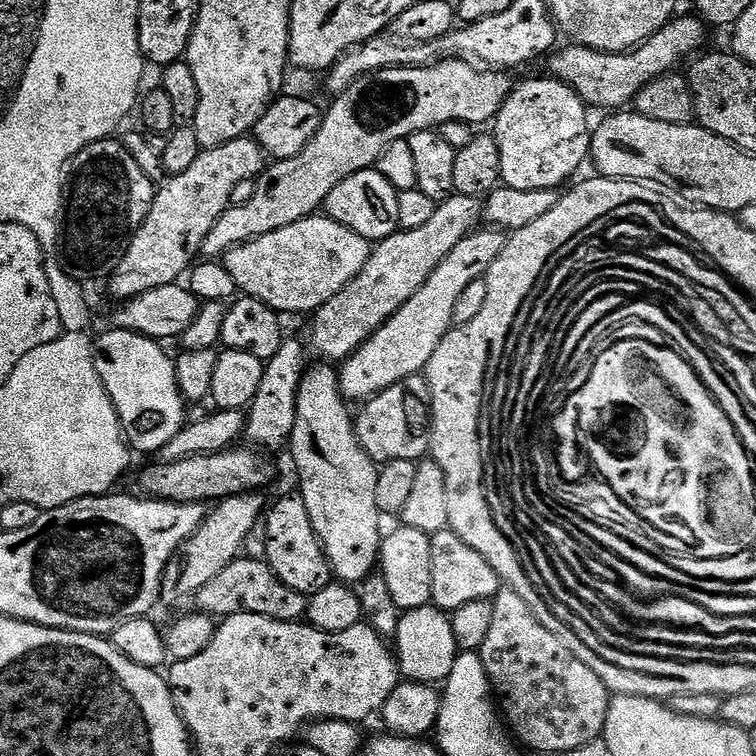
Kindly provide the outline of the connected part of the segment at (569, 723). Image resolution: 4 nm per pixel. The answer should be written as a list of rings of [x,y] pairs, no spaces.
[[[501,587],[492,605],[494,622],[479,653],[511,735],[525,749],[556,754],[578,750],[578,746],[601,739],[610,699],[602,678],[574,658],[566,645],[538,622],[534,610],[512,588]]]

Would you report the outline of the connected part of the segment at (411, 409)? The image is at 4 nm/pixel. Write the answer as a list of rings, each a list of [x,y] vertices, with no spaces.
[[[423,375],[411,376],[386,390],[363,405],[355,417],[356,433],[360,445],[370,454],[377,465],[383,466],[390,460],[421,461],[429,455],[432,447],[432,395],[427,379]]]

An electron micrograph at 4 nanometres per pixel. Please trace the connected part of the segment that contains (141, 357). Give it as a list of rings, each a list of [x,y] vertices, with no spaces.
[[[112,328],[99,337],[95,337],[92,345],[92,357],[94,366],[98,370],[98,378],[102,378],[104,389],[108,397],[112,399],[112,405],[116,407],[116,413],[120,419],[120,426],[124,430],[125,437],[133,449],[140,452],[159,453],[165,448],[172,438],[178,434],[186,423],[184,407],[186,401],[180,395],[180,388],[176,384],[176,366],[173,357],[163,352],[161,345],[148,336],[137,332],[129,332],[127,328]]]

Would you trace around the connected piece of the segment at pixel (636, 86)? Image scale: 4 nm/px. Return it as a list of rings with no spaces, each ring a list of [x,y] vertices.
[[[677,15],[668,21],[665,28],[659,28],[649,40],[626,52],[599,52],[593,48],[579,46],[571,46],[572,48],[566,49],[565,52],[557,51],[551,57],[553,60],[549,62],[547,71],[555,79],[574,89],[585,105],[593,109],[623,109],[635,101],[642,86],[646,86],[654,78],[667,76],[673,70],[679,69],[676,67],[683,62],[684,56],[691,57],[701,51],[700,43],[704,40],[706,25],[703,20],[692,16]]]

